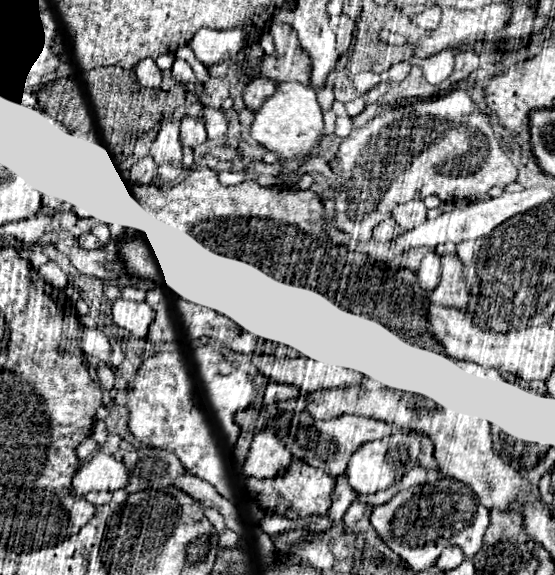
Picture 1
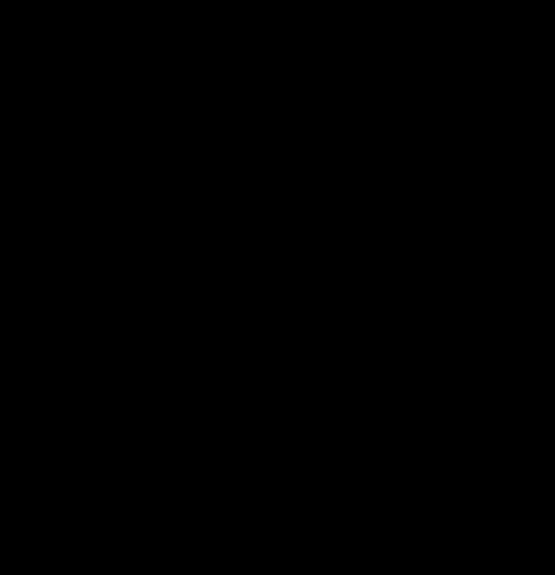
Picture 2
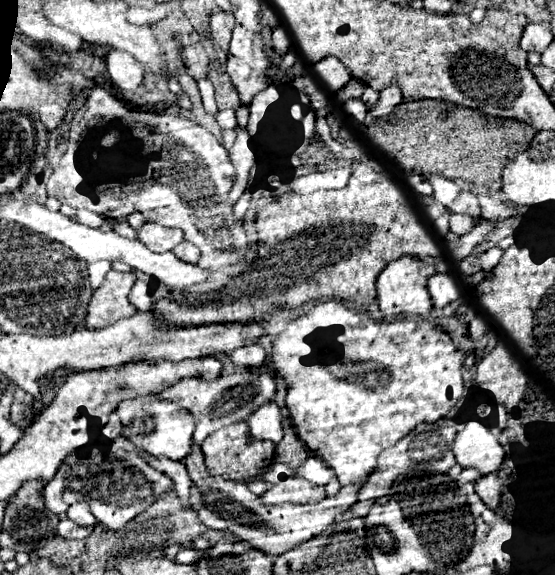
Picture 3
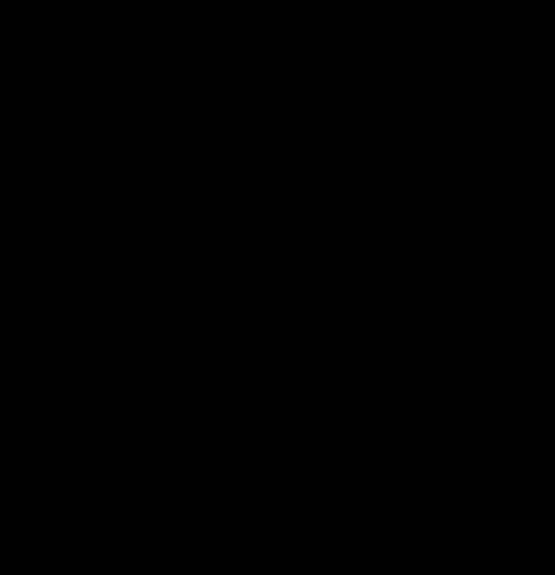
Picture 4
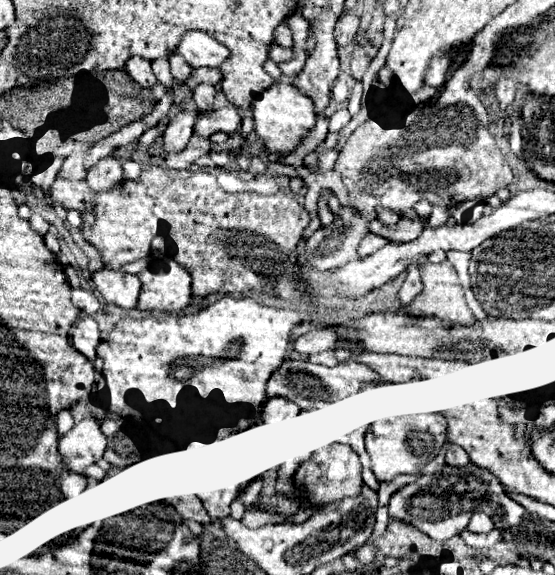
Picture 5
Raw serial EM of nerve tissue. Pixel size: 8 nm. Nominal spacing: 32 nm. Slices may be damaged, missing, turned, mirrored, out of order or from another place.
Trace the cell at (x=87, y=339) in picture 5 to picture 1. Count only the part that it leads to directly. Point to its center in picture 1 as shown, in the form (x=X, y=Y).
(x=94, y=343)

